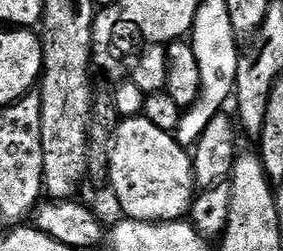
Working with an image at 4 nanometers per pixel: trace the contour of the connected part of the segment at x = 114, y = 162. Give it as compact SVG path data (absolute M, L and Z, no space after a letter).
M144 114L122 118L116 124L109 147L108 182L113 183L117 203L125 210L124 214L139 222L180 220L195 198L190 152L178 144L170 132L153 125Z

